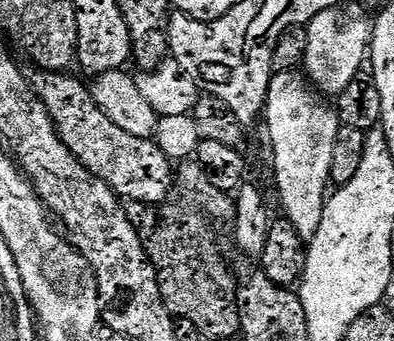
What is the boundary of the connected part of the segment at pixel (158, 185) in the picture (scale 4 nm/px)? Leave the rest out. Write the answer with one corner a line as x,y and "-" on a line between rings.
56,72
40,86
40,98
56,125
55,133
59,135
69,152
80,161
80,165
89,170
96,178
100,178
121,199
129,198
132,202
144,202
144,206
151,208
156,200
164,197
168,186
168,169
174,163
156,147
155,141
138,136
130,136
130,132
122,132
118,124
114,124
104,116
104,113
92,103
89,91
76,78
67,78
64,72

